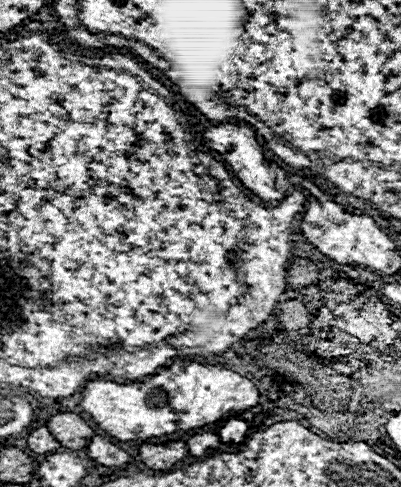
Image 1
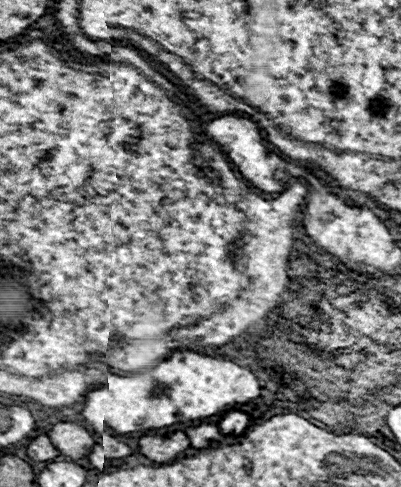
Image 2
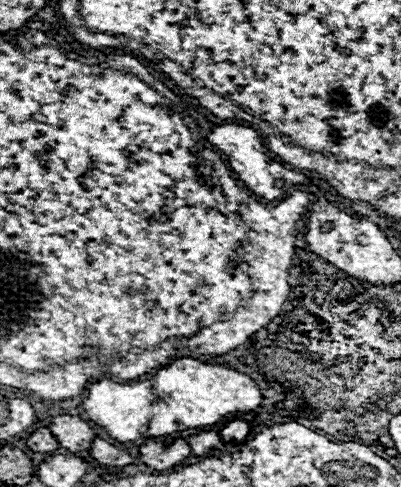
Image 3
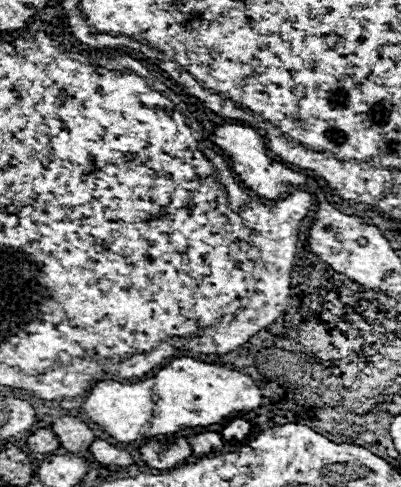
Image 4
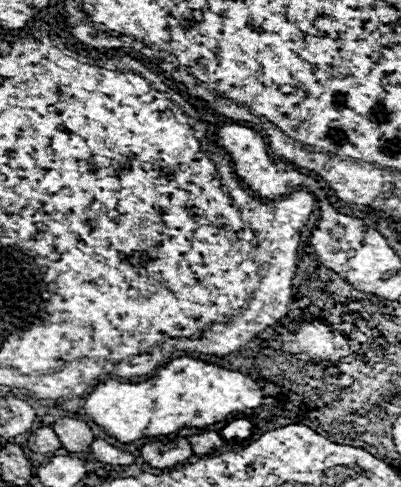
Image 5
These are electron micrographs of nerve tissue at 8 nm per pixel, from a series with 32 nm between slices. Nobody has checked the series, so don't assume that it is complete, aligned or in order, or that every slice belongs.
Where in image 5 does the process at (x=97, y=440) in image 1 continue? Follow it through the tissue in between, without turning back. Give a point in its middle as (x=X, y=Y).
(x=104, y=452)

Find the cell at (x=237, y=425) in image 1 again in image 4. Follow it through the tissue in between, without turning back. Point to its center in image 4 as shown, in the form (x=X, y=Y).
(x=238, y=430)

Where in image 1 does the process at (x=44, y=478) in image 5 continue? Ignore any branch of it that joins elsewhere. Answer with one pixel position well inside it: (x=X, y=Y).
(x=59, y=472)

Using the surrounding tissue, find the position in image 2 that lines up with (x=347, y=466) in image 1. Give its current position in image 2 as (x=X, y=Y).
(x=347, y=458)

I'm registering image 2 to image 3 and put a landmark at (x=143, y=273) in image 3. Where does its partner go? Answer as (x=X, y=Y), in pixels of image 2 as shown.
(x=143, y=265)

